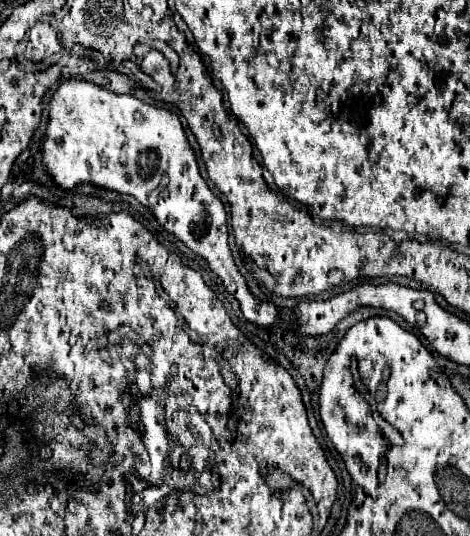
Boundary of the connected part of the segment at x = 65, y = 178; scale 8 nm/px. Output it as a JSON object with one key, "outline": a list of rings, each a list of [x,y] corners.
{"outline":[[[67,79],[55,91],[49,119],[43,161],[59,187],[71,189],[77,183],[93,183],[133,195],[141,205],[151,209],[163,229],[209,263],[211,271],[221,277],[225,289],[241,303],[247,321],[259,327],[277,322],[277,306],[253,297],[235,265],[227,243],[225,207],[201,177],[197,157],[175,113],[147,105],[133,95],[113,93],[89,81]]]}

